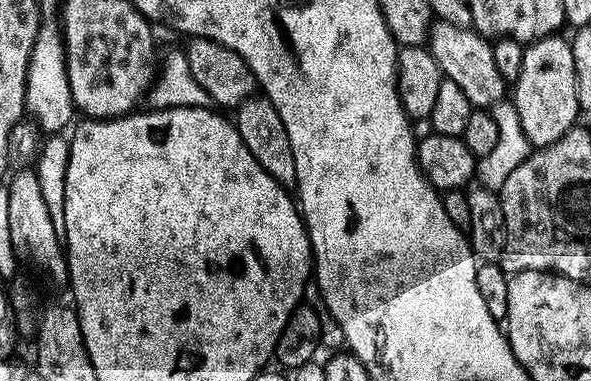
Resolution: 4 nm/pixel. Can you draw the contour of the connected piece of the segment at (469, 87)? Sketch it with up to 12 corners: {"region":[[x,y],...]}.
{"region":[[435,20],[430,54],[471,106],[508,93],[493,44],[473,28]]}

